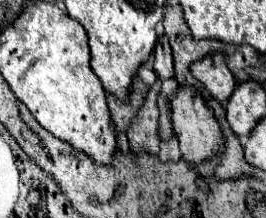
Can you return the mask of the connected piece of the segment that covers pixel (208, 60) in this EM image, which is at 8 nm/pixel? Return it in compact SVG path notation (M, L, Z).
M214 54L214 56L206 56L198 62L194 62L190 66L190 72L196 80L202 82L202 86L218 100L218 102L226 102L230 98L230 94L234 92L234 76L228 70L224 56L222 54Z

